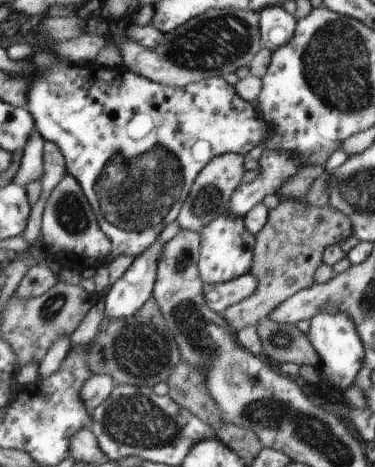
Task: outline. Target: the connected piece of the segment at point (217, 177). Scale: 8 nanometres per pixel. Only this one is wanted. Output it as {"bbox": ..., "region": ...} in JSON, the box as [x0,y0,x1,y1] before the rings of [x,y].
{"bbox":[178,152,245,235],"region":[[[230,152],[224,153],[210,161],[196,176],[192,185],[192,197],[188,197],[188,205],[184,205],[184,217],[180,217],[178,225],[184,231],[196,231],[201,235],[202,229],[224,212],[229,207],[229,201],[236,187],[240,185],[242,175],[244,175],[245,161],[244,155]]]}

